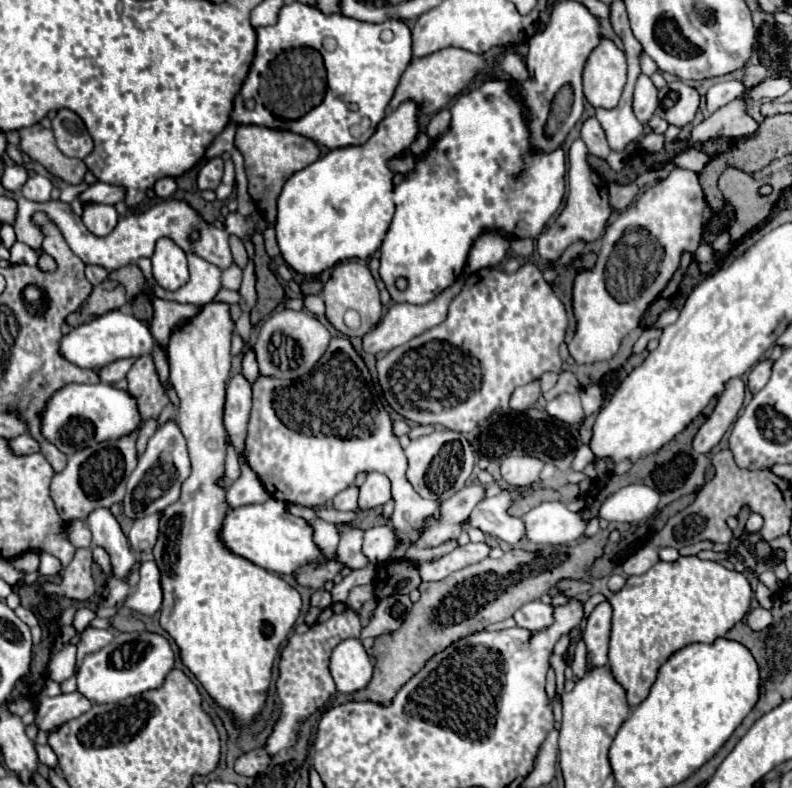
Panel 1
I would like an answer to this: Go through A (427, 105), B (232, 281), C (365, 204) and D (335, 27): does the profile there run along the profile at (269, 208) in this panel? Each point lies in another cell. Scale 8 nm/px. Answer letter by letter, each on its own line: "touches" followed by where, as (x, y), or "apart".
A: apart
B: apart
C: touches (283, 186)
D: touches (307, 137)

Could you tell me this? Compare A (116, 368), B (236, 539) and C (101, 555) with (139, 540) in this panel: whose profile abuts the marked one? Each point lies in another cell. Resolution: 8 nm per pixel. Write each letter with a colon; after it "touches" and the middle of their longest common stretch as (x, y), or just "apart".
A: apart
B: apart
C: apart

